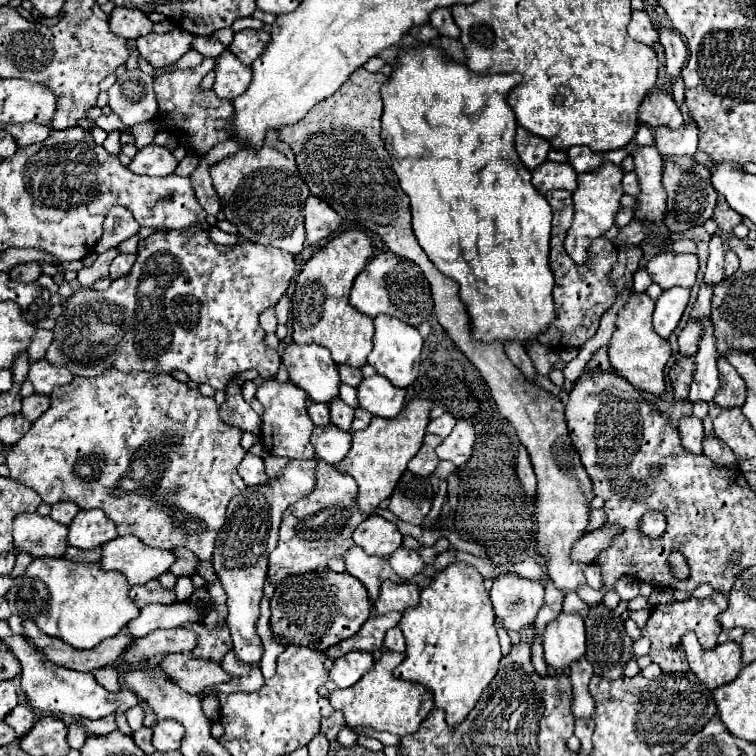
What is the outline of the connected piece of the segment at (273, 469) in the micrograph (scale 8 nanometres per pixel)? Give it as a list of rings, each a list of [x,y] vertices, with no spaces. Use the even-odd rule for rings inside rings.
[[[273,454],[265,456],[265,472],[267,472],[267,476],[269,476],[271,480],[275,480],[275,478],[277,478],[277,472],[279,472],[287,462],[289,462],[287,458],[279,458],[279,456],[273,456]]]

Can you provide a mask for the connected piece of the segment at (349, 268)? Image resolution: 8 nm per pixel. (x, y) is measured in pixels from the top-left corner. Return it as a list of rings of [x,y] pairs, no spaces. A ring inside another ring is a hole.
[[[343,230],[329,240],[319,252],[315,252],[295,278],[291,294],[291,320],[295,344],[319,344],[325,346],[335,364],[347,364],[361,368],[367,362],[367,354],[373,344],[373,318],[363,316],[349,304],[349,292],[357,274],[365,268],[373,256],[371,236],[363,230]]]

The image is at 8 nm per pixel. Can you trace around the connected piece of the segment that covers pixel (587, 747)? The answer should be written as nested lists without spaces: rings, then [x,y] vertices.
[[[575,720],[575,736],[581,740],[581,752],[583,754],[591,754],[591,750],[593,750],[593,746],[591,746],[593,730],[595,730],[593,720]]]

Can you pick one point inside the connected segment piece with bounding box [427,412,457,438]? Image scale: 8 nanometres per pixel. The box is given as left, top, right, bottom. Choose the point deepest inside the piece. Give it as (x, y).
(441, 426)

